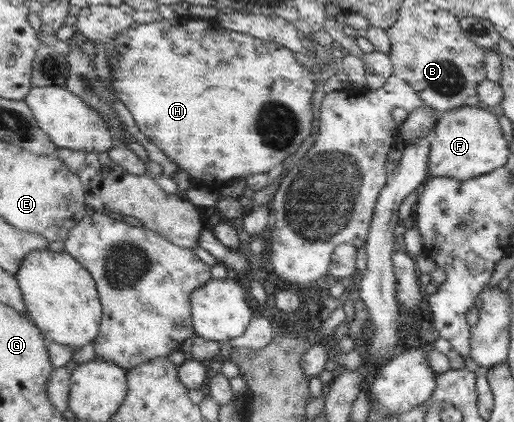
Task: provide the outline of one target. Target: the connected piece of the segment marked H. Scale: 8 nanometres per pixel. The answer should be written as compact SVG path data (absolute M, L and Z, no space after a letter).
M179 17L175 19L161 19L152 23L133 23L127 30L117 35L115 39L116 59L112 60L113 70L112 85L117 97L125 104L126 108L140 129L140 132L150 139L172 162L185 170L191 177L199 182L212 185L213 182L226 182L239 177L247 178L252 174L271 173L277 171L281 162L295 154L303 140L313 132L313 92L317 90L318 74L309 70L295 58L294 51L277 41L261 40L256 36L243 33L239 30L221 27L216 20L195 19Z

